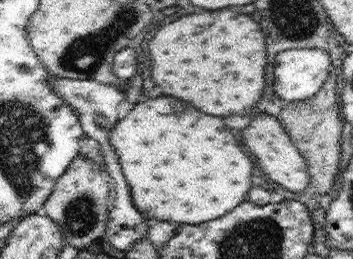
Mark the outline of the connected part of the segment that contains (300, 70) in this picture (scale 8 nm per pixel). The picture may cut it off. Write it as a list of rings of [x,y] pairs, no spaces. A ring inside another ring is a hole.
[[[302,47],[281,51],[275,65],[275,91],[287,101],[307,100],[321,89],[332,67],[325,49]]]

